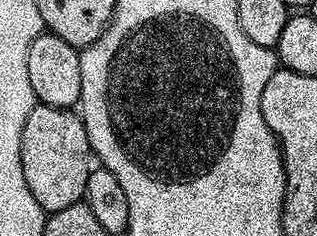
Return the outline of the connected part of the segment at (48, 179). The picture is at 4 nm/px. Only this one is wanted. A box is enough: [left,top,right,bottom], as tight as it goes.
[20,105,94,212]

